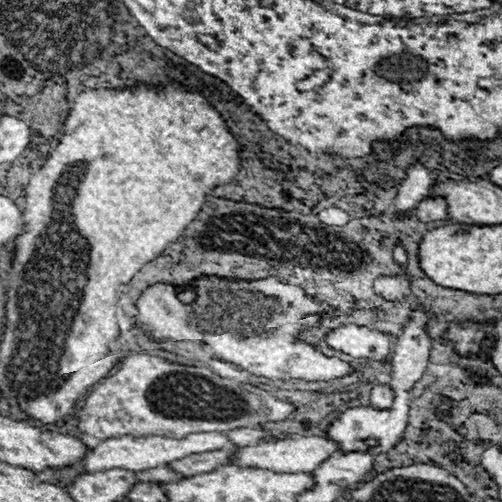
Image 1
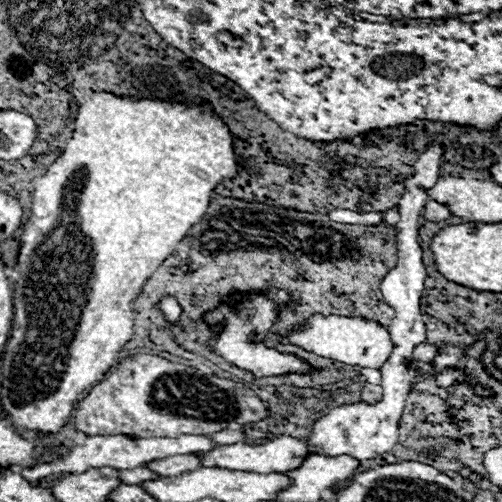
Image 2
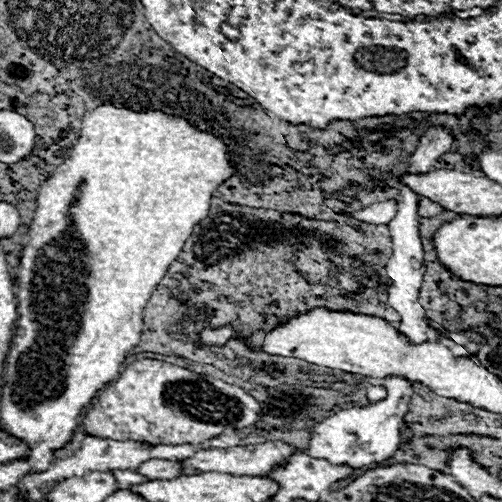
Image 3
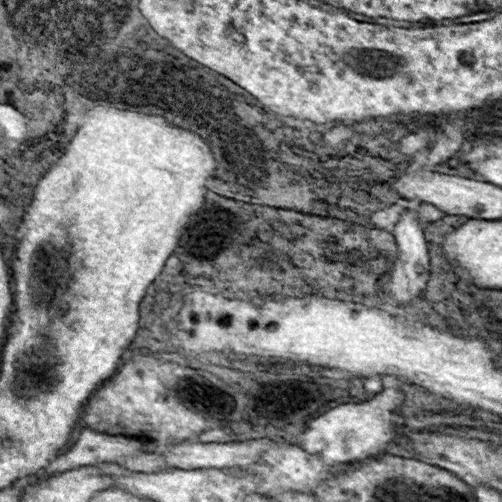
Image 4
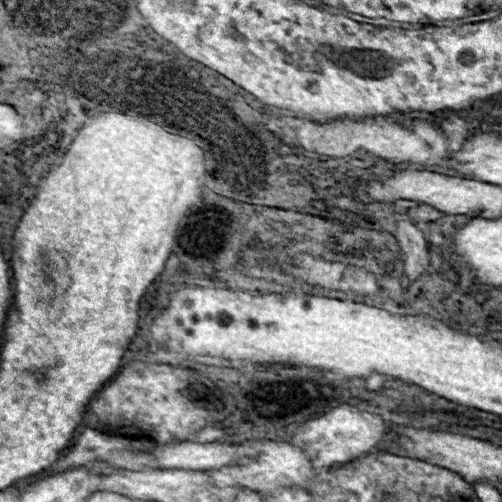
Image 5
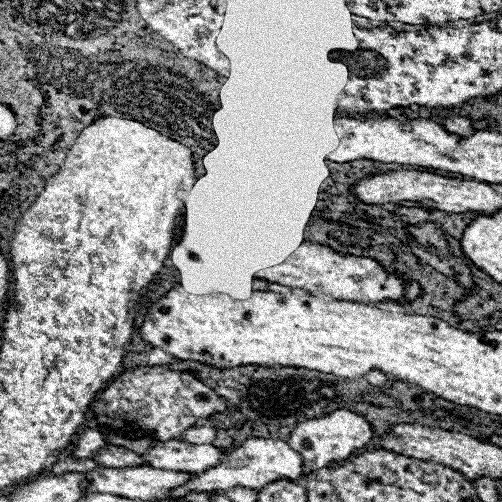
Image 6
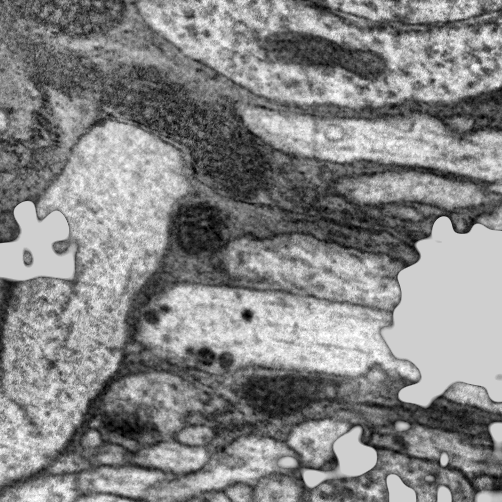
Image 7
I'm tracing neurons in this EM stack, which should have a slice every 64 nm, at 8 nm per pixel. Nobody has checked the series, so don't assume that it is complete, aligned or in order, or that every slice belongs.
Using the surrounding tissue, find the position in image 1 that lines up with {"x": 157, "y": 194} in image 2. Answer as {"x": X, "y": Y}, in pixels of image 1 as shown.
{"x": 149, "y": 195}

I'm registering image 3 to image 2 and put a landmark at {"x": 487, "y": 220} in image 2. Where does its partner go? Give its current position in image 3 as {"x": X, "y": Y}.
{"x": 483, "y": 215}

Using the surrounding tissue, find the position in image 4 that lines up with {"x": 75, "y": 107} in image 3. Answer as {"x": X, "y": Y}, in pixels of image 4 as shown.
{"x": 71, "y": 102}

